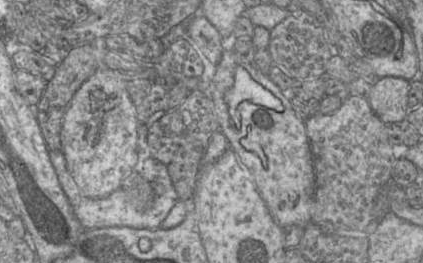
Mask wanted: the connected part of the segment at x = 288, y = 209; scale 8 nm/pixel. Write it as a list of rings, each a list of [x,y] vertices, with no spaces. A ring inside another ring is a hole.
[[[235,36],[223,38],[224,52],[208,85],[208,97],[214,103],[220,130],[226,136],[229,147],[252,175],[253,182],[276,223],[281,227],[304,227],[311,222],[315,193],[315,171],[305,121],[299,118],[290,100],[268,76],[236,54],[234,40]]]

